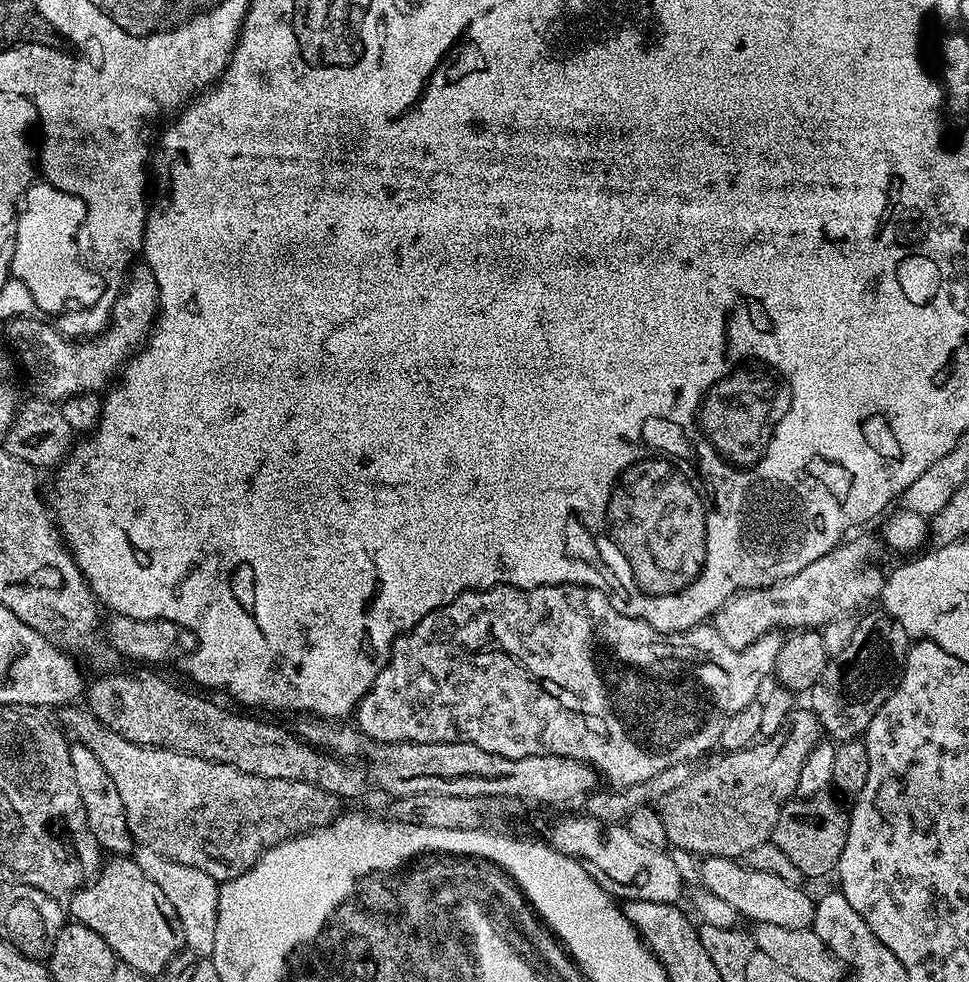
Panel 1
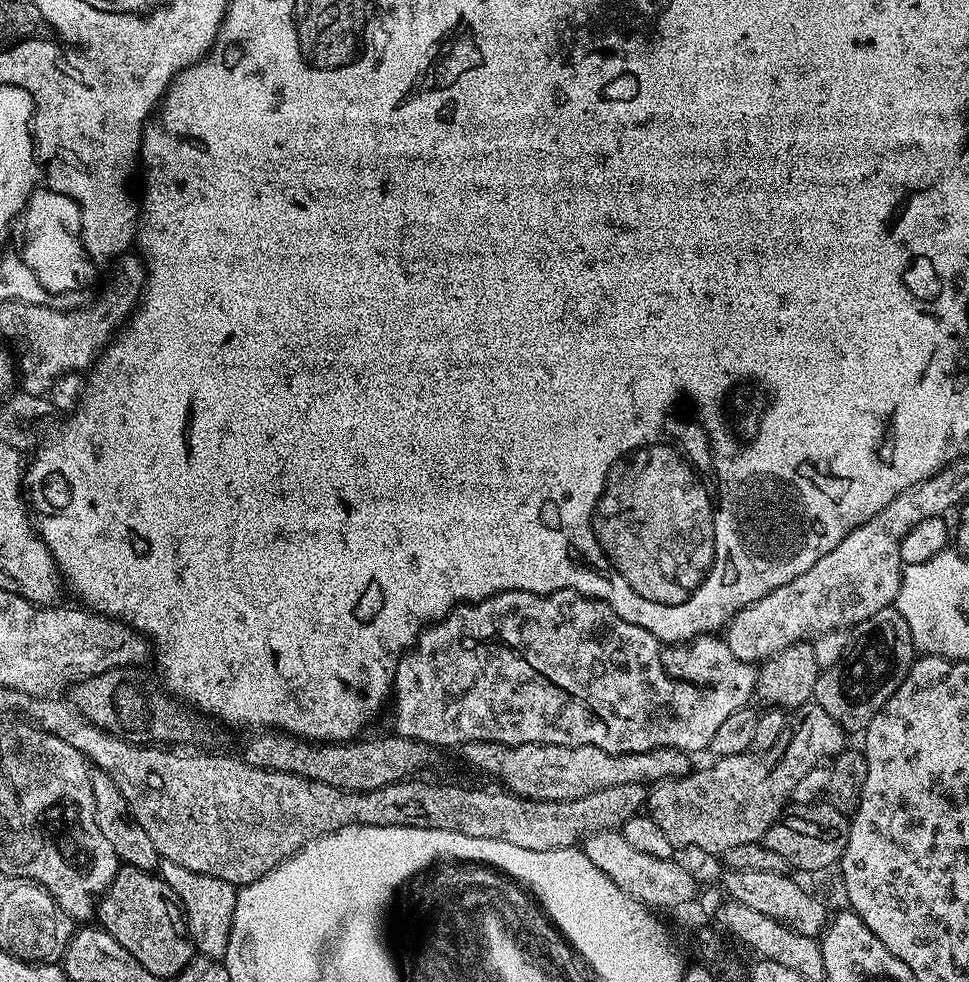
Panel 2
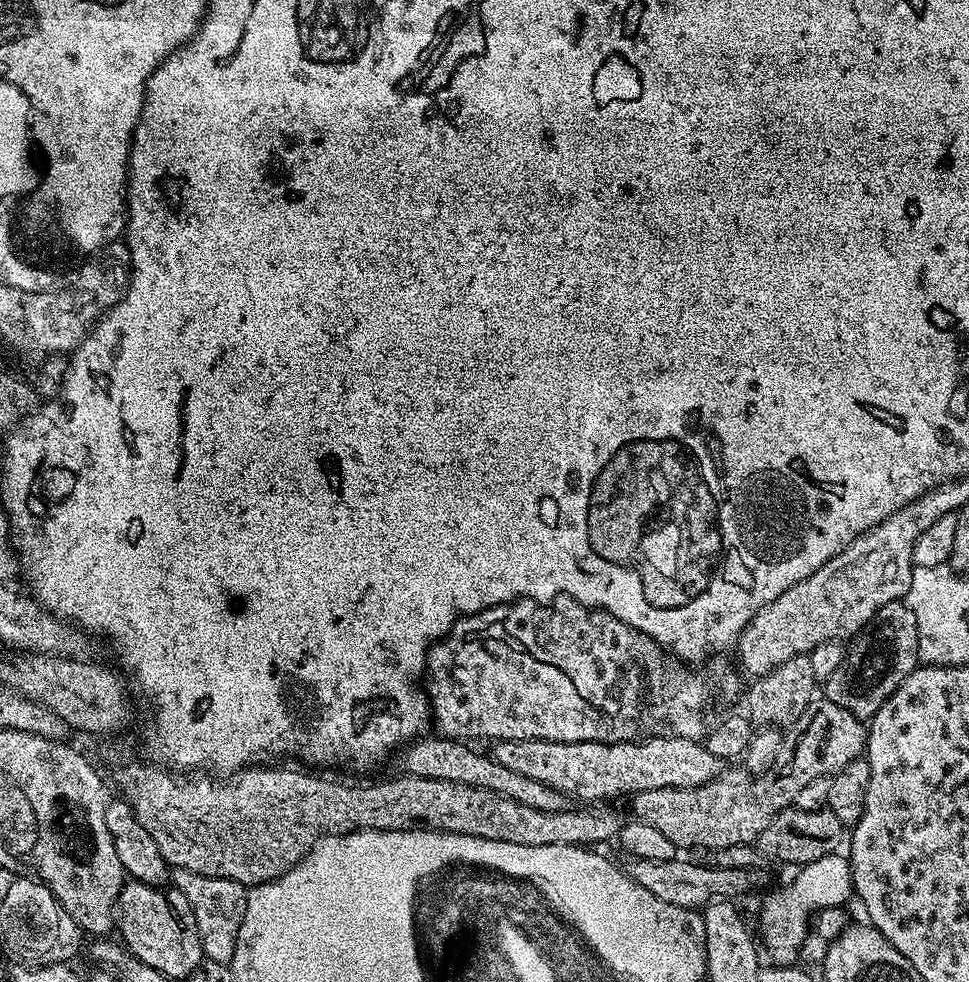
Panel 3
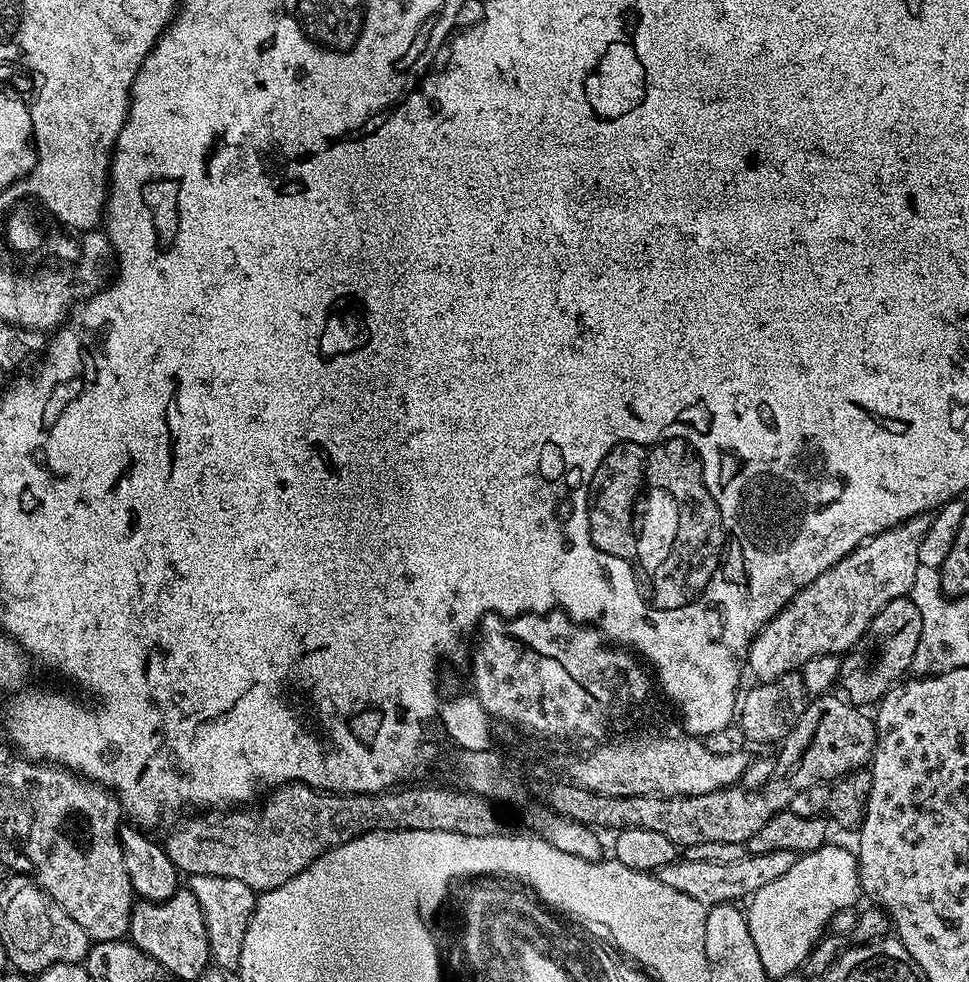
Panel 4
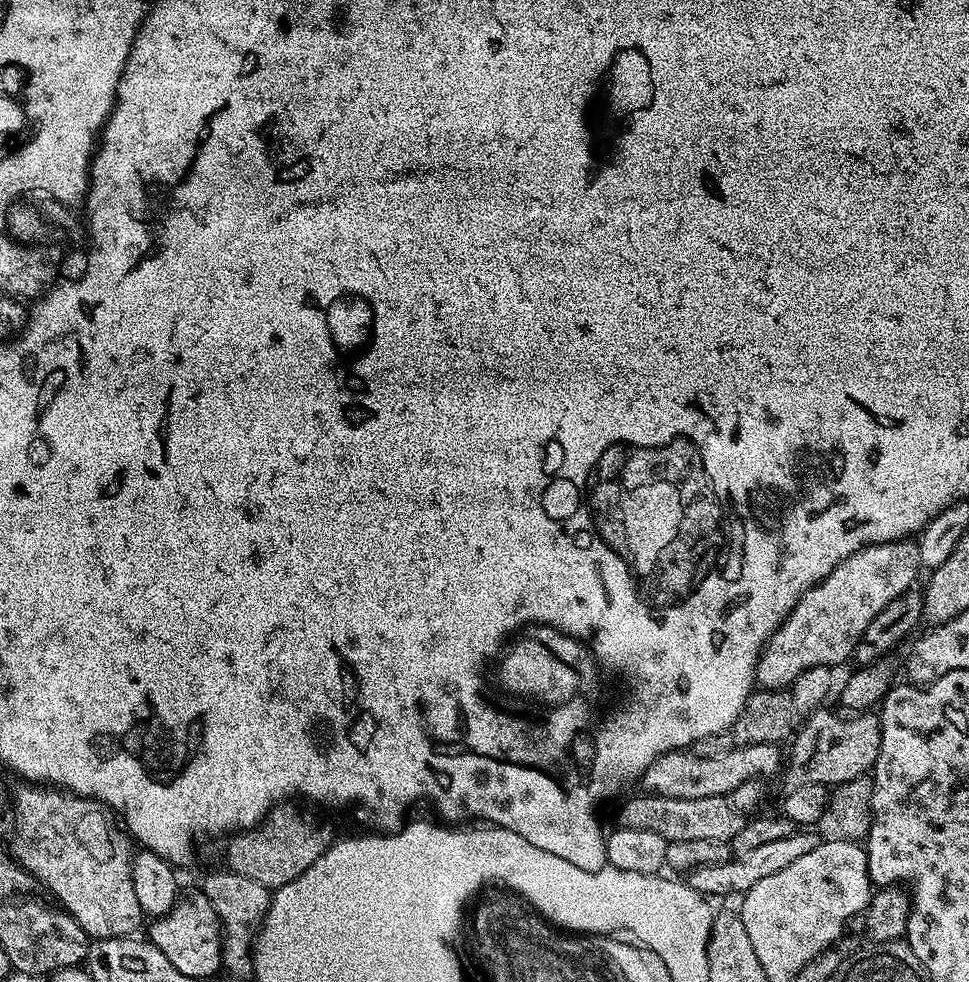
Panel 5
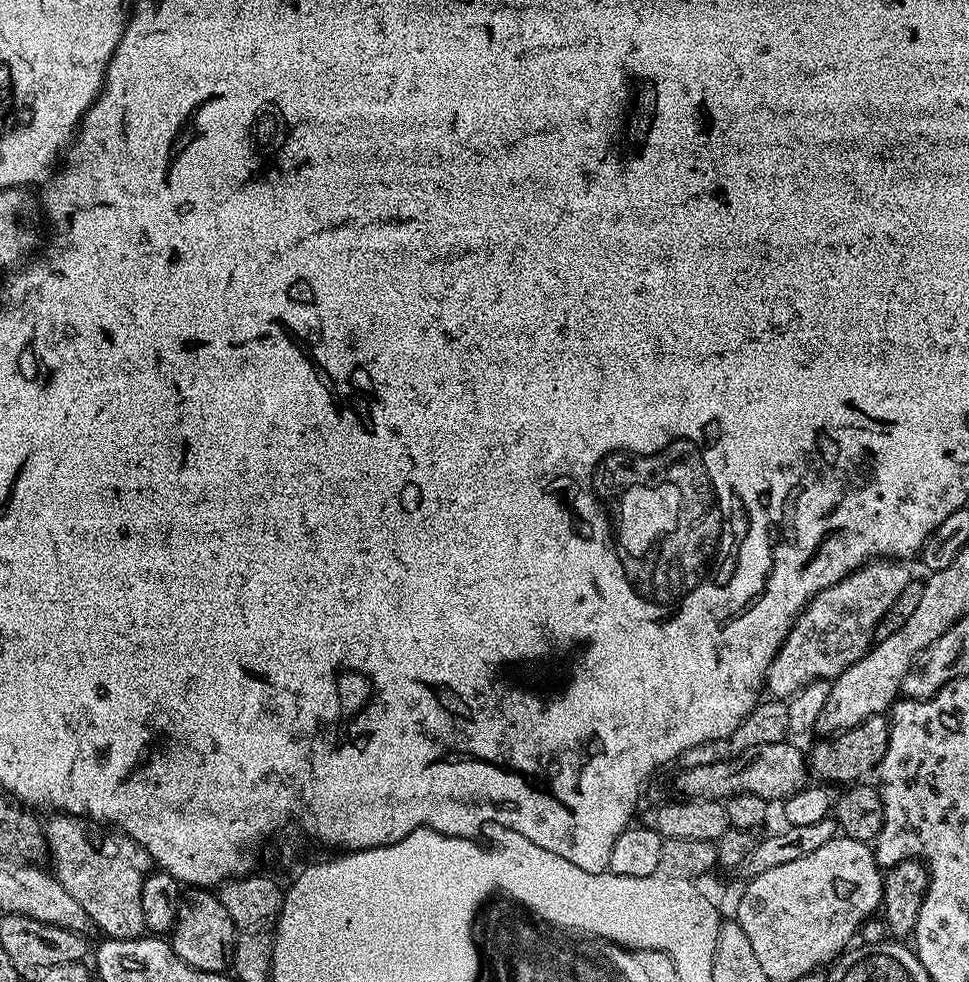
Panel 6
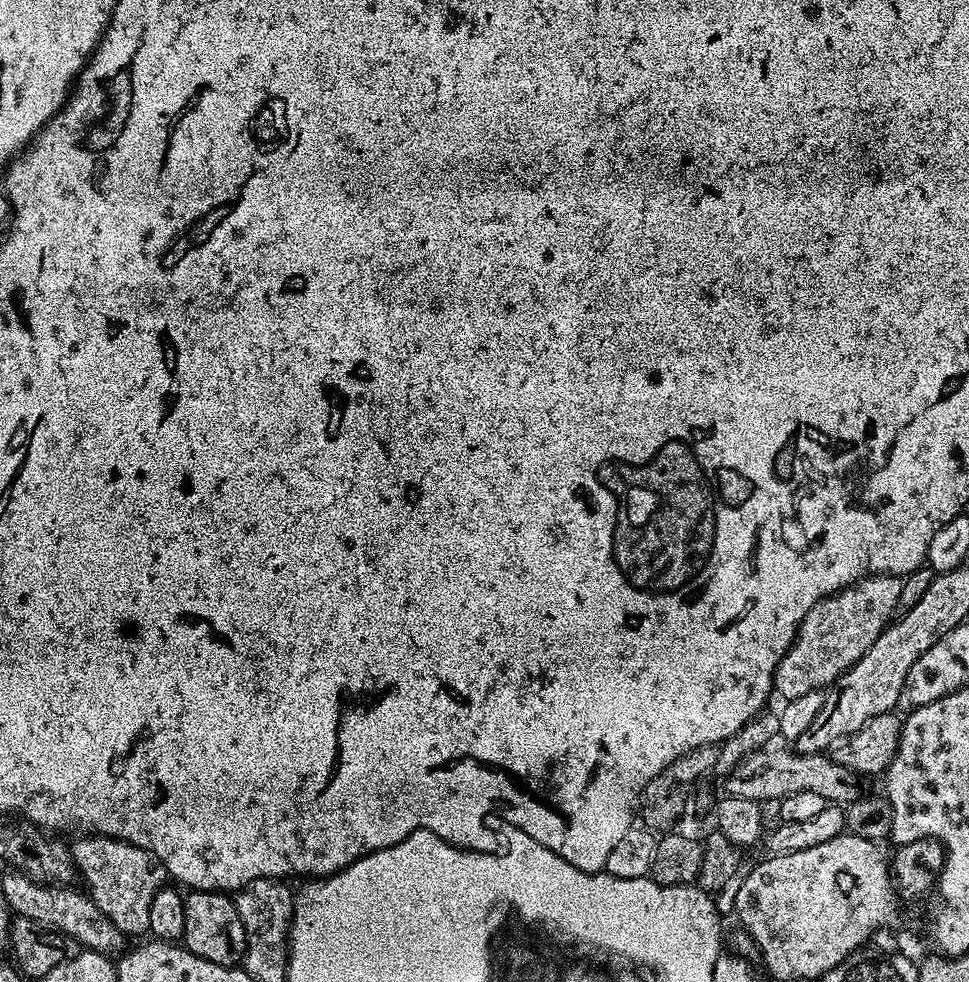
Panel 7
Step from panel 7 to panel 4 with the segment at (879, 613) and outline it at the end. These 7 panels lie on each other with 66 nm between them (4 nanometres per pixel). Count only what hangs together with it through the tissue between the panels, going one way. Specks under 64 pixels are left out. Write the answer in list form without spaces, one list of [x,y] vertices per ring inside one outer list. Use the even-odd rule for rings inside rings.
[[[925,514],[904,520],[865,540],[853,552],[846,554],[846,558],[830,566],[826,574],[818,574],[818,578],[801,588],[800,593],[752,640],[746,657],[747,671],[749,668],[757,676],[757,681],[773,680],[782,678],[782,674],[787,672],[797,671],[806,662],[810,662],[810,658],[818,658],[822,654],[840,656],[854,648],[870,626],[871,620],[884,606],[911,593],[914,574],[918,574],[921,568],[919,544],[930,530],[932,519],[931,515]]]

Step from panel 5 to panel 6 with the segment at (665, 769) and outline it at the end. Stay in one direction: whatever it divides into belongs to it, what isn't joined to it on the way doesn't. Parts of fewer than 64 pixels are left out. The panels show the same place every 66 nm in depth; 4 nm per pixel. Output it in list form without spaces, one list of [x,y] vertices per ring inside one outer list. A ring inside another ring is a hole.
[[[776,738],[771,742],[754,746],[745,752],[729,755],[713,764],[703,764],[693,768],[680,768],[676,776],[676,788],[684,798],[694,800],[719,800],[745,792],[769,802],[783,802],[798,790],[809,787],[810,764],[789,741]]]

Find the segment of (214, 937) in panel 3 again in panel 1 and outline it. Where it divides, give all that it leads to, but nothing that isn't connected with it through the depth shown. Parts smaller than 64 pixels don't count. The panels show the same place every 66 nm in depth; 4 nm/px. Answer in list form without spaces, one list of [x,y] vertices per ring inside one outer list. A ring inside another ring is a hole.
[[[143,846],[135,849],[134,859],[142,874],[146,874],[146,878],[150,878],[150,882],[154,882],[154,886],[158,886],[166,898],[170,898],[170,906],[174,906],[174,914],[178,914],[178,922],[182,926],[184,948],[200,956],[211,957],[215,931],[218,930],[220,884],[217,880],[210,878],[206,870],[182,866],[182,862],[174,862]]]

